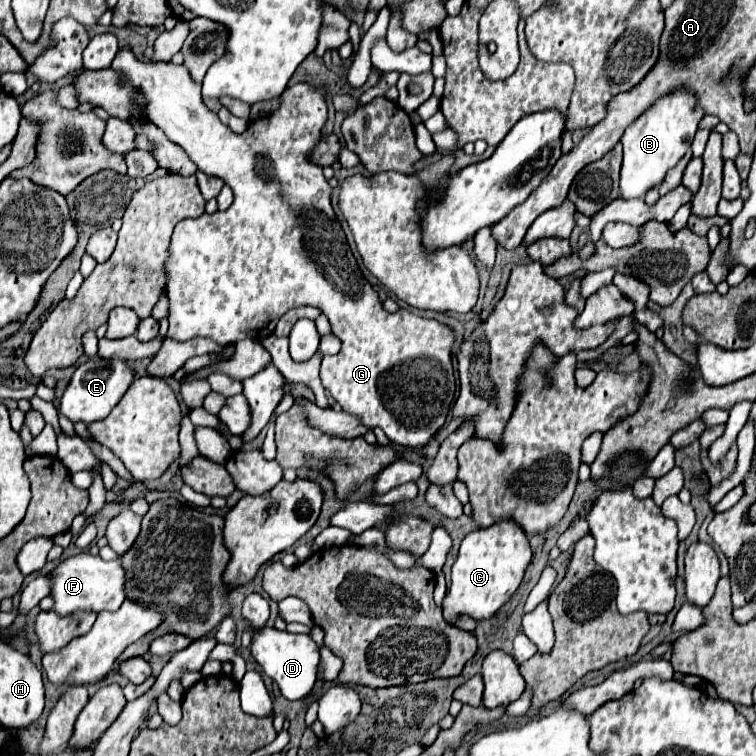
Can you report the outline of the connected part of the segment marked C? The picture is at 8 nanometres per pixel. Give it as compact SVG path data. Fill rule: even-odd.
M512 520L470 532L462 540L458 558L452 566L452 584L442 602L444 620L452 626L456 626L460 616L470 616L472 620L490 620L518 590L530 558L532 550L528 536Z

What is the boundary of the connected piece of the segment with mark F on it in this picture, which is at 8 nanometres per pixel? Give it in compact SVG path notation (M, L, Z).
M90 552L72 556L64 560L52 574L52 598L54 598L54 610L60 616L68 616L74 610L94 610L94 612L114 612L122 606L126 592L126 572L122 572L120 560L104 562L100 556L92 556Z

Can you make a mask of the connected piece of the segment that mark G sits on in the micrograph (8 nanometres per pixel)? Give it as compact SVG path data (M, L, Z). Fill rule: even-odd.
M130 48L116 54L112 68L120 70L134 88L146 96L146 116L164 130L174 144L184 148L198 170L224 180L234 192L234 202L226 212L188 218L174 228L166 262L166 294L170 300L168 338L186 342L194 336L206 336L218 344L236 344L242 338L262 342L274 332L274 322L284 312L294 306L314 306L328 318L332 334L342 342L338 356L324 356L322 360L320 378L324 388L344 412L358 416L366 428L382 428L392 444L404 448L426 446L444 424L454 402L456 384L450 358L454 332L436 320L414 316L408 310L388 314L382 308L378 294L362 276L342 226L330 206L332 188L324 178L322 168L306 160L314 144L318 144L320 130L328 118L324 90L316 90L308 84L286 88L280 96L282 104L274 114L254 120L244 134L234 134L204 106L200 84L190 76L188 68L172 62L144 64Z

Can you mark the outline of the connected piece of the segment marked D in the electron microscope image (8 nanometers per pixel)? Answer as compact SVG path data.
M276 628L252 630L252 634L254 634L252 656L262 666L264 674L270 676L278 684L280 694L286 700L306 698L316 682L318 664L320 664L320 652L318 652L316 642L308 634L290 634L290 632L280 632Z

